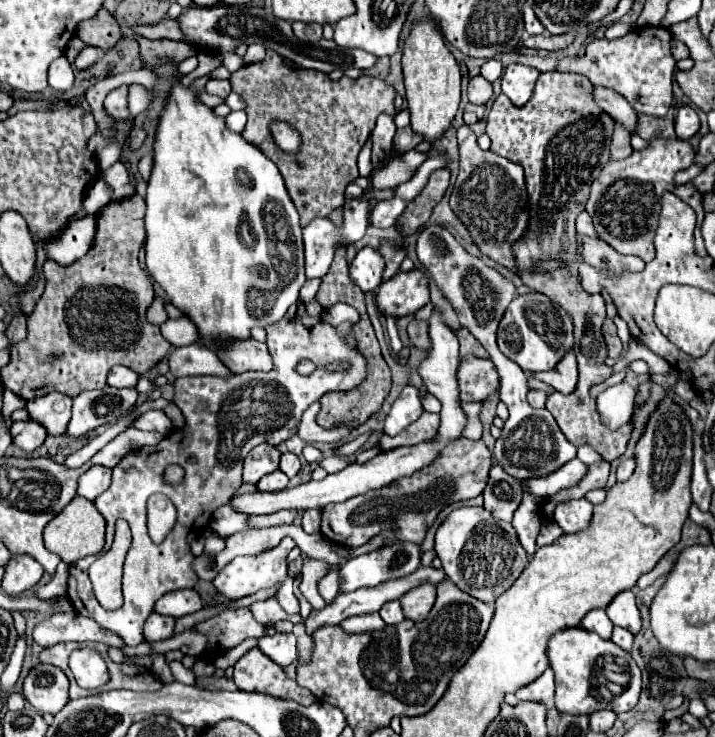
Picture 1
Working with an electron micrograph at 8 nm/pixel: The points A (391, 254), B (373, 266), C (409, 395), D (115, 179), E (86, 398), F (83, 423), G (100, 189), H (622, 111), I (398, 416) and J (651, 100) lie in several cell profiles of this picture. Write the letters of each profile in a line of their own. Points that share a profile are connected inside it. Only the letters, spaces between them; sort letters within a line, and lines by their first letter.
A
B
C I
D
E F
G
H
J

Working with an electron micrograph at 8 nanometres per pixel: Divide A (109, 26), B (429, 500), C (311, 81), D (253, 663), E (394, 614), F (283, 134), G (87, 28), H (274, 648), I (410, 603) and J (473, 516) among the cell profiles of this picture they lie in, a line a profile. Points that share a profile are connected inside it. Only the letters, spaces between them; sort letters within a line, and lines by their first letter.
A G
B
C
D
E
F
H
I
J

